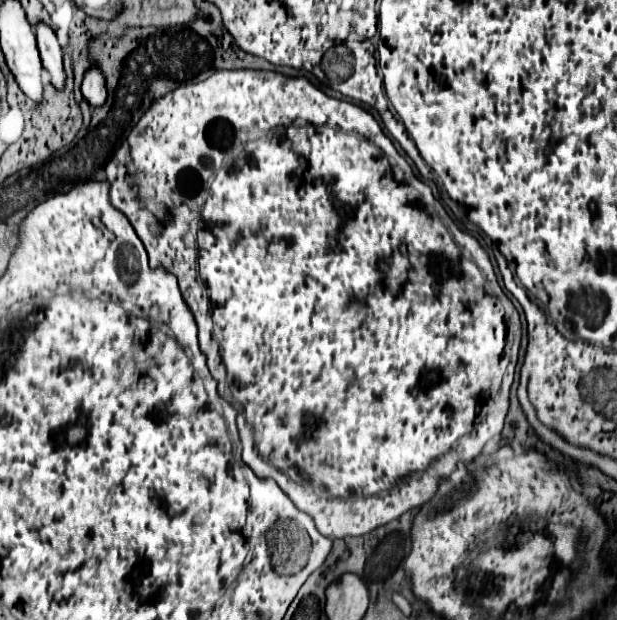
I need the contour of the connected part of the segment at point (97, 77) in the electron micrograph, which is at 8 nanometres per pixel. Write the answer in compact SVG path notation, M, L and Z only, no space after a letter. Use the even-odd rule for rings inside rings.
M91 67L85 73L83 85L81 85L83 97L87 99L87 103L91 107L103 107L103 103L107 101L107 89L105 89L105 79L103 73L97 67Z

